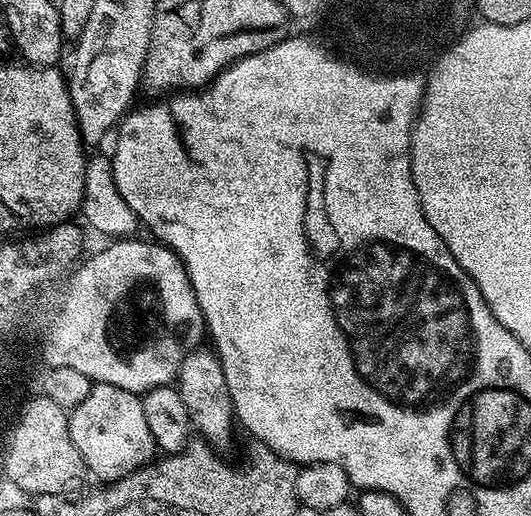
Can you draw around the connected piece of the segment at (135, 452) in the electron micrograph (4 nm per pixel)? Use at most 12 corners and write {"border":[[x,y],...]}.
{"border":[[95,384],[70,437],[100,481],[153,462],[142,398]]}

